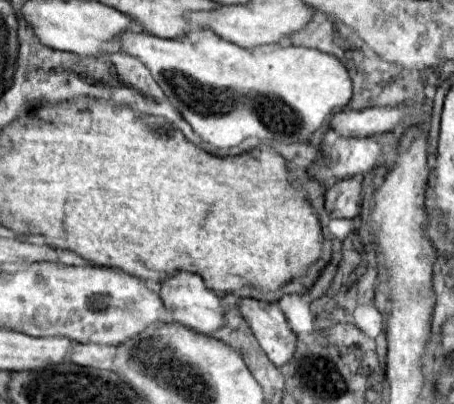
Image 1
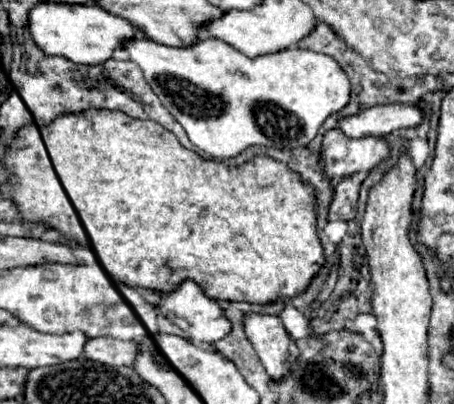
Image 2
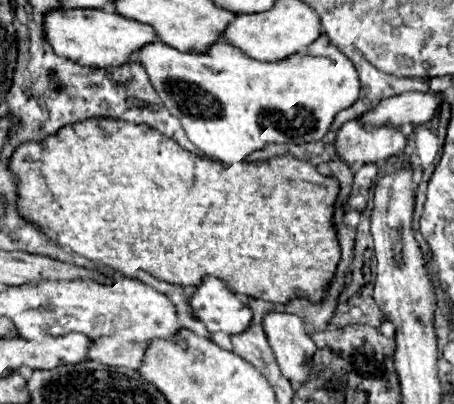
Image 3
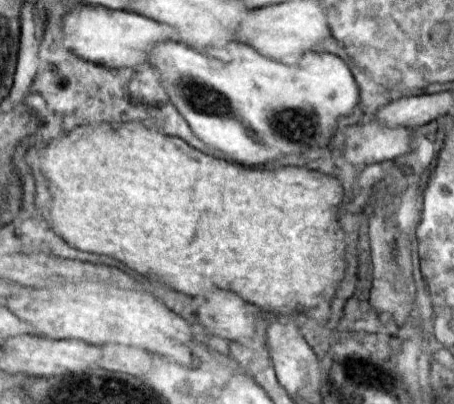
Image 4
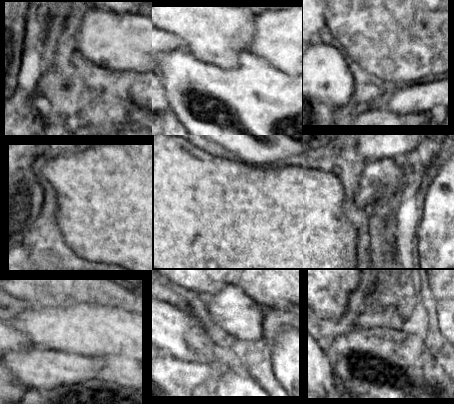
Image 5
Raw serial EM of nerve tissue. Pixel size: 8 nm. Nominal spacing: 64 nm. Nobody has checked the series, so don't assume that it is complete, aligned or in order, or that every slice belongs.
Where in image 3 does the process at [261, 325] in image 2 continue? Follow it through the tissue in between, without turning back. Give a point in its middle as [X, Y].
[290, 342]

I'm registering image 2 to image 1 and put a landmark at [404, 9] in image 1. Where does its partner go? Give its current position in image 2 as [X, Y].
[401, 11]

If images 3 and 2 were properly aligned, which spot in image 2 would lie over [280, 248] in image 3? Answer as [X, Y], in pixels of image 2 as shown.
[269, 257]

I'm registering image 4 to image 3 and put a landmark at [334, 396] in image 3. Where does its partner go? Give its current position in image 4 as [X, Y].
[330, 401]

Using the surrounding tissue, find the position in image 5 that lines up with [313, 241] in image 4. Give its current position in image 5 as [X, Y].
[313, 240]

